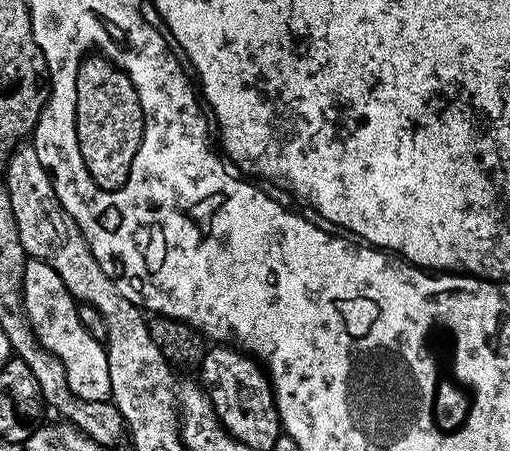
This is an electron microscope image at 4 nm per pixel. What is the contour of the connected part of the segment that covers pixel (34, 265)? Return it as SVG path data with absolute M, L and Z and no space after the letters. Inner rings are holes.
M29 258L24 274L24 312L32 322L33 333L45 350L56 354L67 364L68 383L71 394L78 399L104 399L111 394L109 387L108 354L103 342L96 340L86 330L80 331L80 312L72 295L64 288L62 277L50 264L40 259Z

